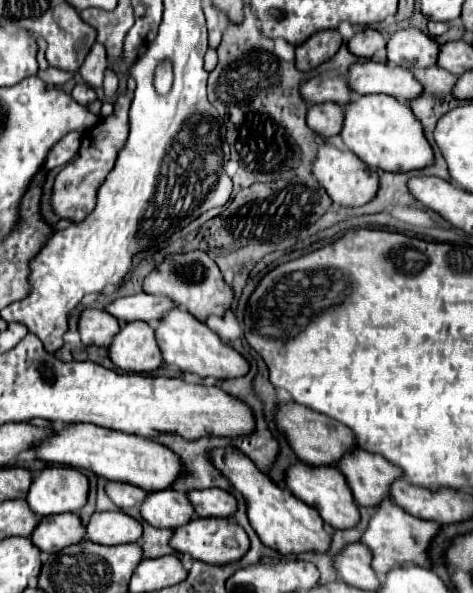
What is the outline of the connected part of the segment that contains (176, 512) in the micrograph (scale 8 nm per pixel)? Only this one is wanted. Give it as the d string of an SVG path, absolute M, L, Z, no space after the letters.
M171 488L165 490L149 490L145 500L137 504L143 520L147 520L155 528L177 528L193 518L191 502L187 494L175 492Z

